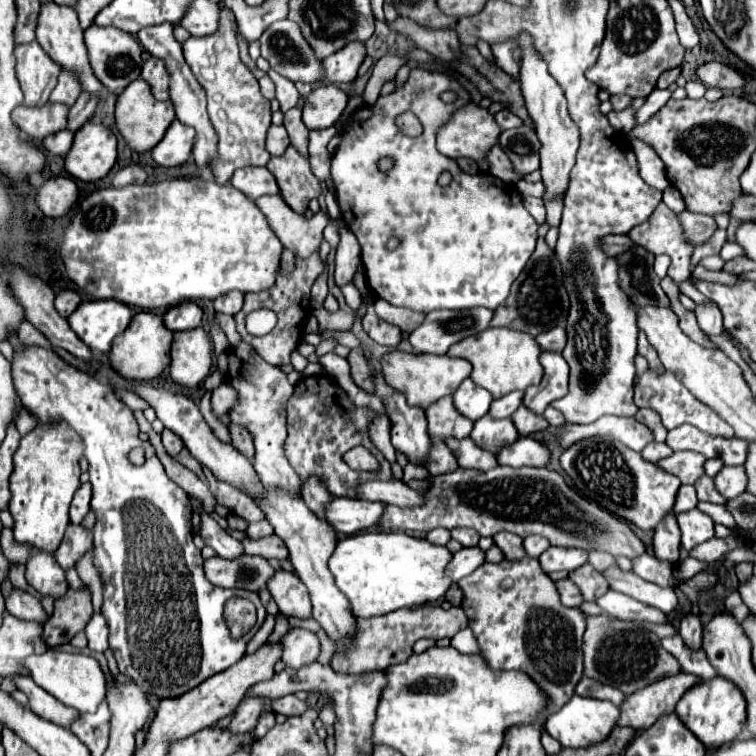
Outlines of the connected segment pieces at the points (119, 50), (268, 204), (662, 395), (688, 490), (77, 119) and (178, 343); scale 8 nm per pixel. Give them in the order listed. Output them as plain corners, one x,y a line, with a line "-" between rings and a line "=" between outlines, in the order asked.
91,25
85,29
85,43
89,49
89,61
93,67
95,77
109,89
109,91
123,91
131,81
135,81
141,75
141,47
139,43
125,31
117,27
99,27
=
263,195
255,201
255,205
267,217
283,247
301,257
309,257
319,249
323,241
323,229
329,223
329,215
325,211
319,211
317,215
307,219
295,213
281,199
281,195
=
647,369
641,377
635,380
635,405
639,409
653,409
659,413
661,423
665,425
665,429
675,429
683,423
691,423
701,431
707,431
711,435
723,435
723,437
731,437
733,429
711,409
705,407
705,403
701,403
679,379
677,375
673,375
673,371
663,371
661,375
655,373
653,369
=
681,485
679,493
677,493
677,503
675,503
675,513
685,513
689,509
695,509
699,503
695,487
693,485
=
81,93
79,99
77,99
77,103
69,109
69,115
67,115
67,129
75,133
75,131
93,115
95,107
97,107
97,101
95,101
93,97
=
203,327
175,333
169,365
169,375
175,383
197,387
211,375
211,367
213,343

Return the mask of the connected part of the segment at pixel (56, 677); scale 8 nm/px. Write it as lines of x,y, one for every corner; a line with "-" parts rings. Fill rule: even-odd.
47,649
41,655
31,655
25,659
25,667
29,669
33,681
39,687
45,687
55,699
65,703
67,707
77,709
79,713
93,713
97,705
105,699
105,677
95,657
87,653
67,653
57,649

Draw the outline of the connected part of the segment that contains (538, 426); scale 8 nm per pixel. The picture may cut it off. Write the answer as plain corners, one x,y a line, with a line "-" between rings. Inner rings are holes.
521,405
513,415
511,415
519,435
531,435
531,433
537,433
537,431
543,431
549,427
549,423
545,421
543,415
537,415
533,411
527,411
525,405

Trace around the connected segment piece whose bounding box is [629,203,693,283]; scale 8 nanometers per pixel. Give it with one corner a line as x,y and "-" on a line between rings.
659,203
659,207
645,223
633,227
633,231
629,231
629,237
633,239
633,243
645,247
655,255
661,255
661,253
669,255
671,265
667,275
675,283
685,281
691,275
689,259
691,259
693,247
685,241
677,215
665,203

